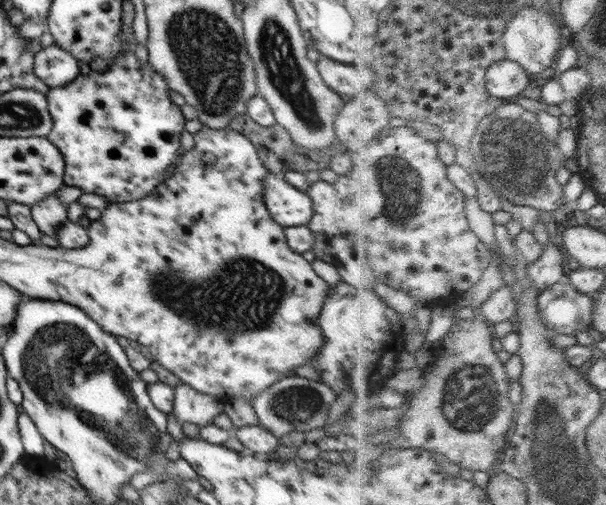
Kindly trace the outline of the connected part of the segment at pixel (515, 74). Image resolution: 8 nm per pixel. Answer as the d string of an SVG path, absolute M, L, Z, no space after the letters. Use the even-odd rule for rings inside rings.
M509 58L499 61L490 68L487 88L500 99L521 96L523 90L533 82L532 74L521 63Z

